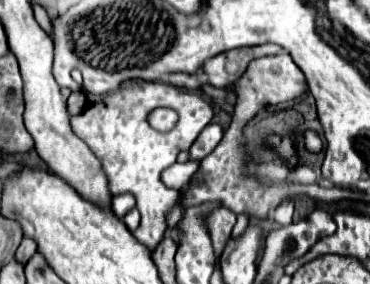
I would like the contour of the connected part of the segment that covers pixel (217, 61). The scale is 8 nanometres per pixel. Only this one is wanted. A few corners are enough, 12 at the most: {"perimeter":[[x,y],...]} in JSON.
{"perimeter":[[276,44],[234,48],[208,58],[202,72],[228,88],[250,60],[280,54]]}

